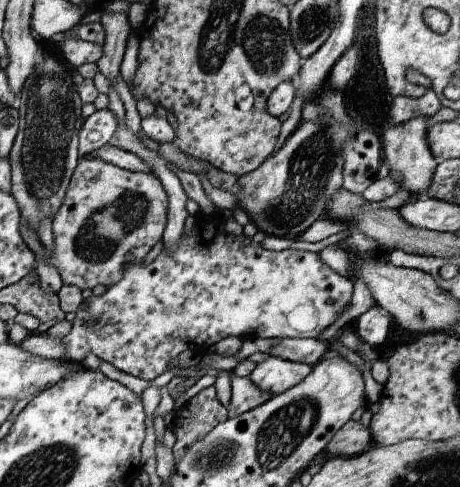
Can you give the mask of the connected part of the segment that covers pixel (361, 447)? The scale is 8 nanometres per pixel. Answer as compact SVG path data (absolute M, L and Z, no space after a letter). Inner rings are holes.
M349 421L332 436L325 450L330 456L359 456L375 446L370 428L364 428L359 421Z

